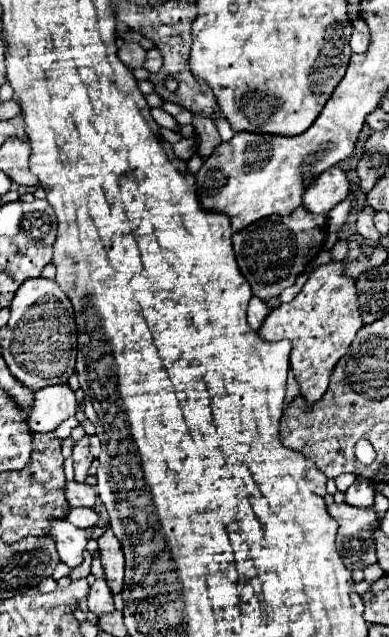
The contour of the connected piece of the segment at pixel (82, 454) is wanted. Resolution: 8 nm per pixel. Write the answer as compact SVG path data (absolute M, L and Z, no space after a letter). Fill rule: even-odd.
M88 437L80 439L76 445L74 445L74 453L72 453L72 461L74 461L74 481L86 481L88 477L88 469L90 469L90 463L92 463L92 455L88 451Z

